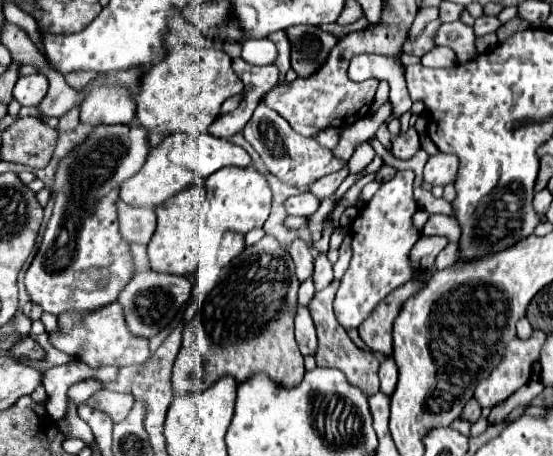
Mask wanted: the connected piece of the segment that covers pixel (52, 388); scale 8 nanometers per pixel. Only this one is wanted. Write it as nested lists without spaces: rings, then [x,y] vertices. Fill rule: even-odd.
[[[69,361],[67,365],[59,365],[59,367],[49,369],[43,375],[43,387],[47,391],[47,403],[45,403],[47,413],[55,421],[65,415],[67,405],[63,405],[63,397],[67,395],[67,389],[71,385],[75,385],[83,379],[89,379],[89,377],[95,377],[103,383],[111,383],[111,381],[117,379],[117,375],[119,375],[117,367],[91,369],[91,367],[87,367],[85,363],[79,363],[79,361]]]

